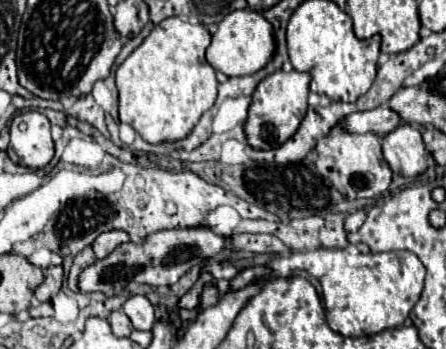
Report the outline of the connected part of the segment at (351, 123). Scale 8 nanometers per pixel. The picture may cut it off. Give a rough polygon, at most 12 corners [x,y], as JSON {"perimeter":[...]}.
{"perimeter":[[390,106],[354,112],[342,120],[352,134],[388,134],[402,124]]}

